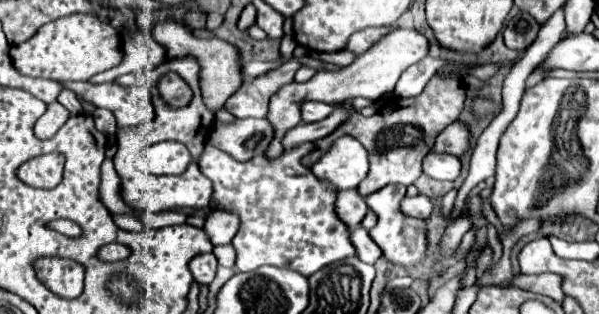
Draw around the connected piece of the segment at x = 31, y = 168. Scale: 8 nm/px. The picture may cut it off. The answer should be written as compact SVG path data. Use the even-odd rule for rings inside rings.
M20 165L18 177L32 185L32 187L42 187L50 189L56 187L62 179L62 165Z

